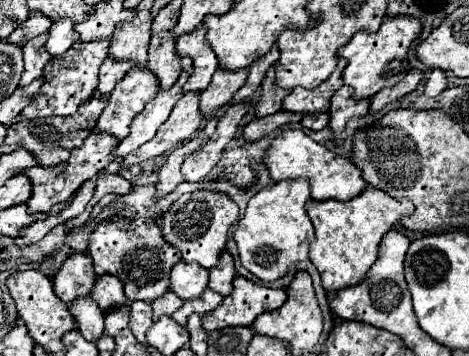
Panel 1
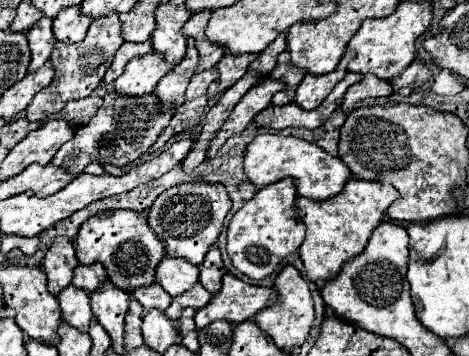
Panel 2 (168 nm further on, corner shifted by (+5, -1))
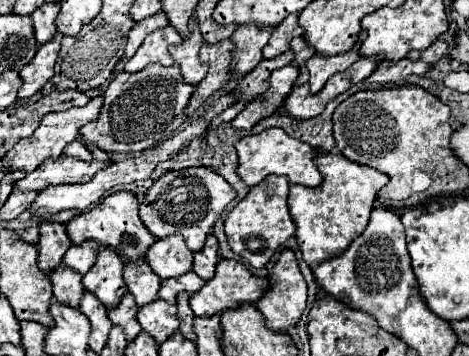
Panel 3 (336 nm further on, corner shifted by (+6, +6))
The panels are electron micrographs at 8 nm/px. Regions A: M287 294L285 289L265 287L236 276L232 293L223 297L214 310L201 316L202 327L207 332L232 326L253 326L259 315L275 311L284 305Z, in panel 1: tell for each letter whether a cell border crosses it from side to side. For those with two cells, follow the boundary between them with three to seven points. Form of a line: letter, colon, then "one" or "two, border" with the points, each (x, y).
A: one

